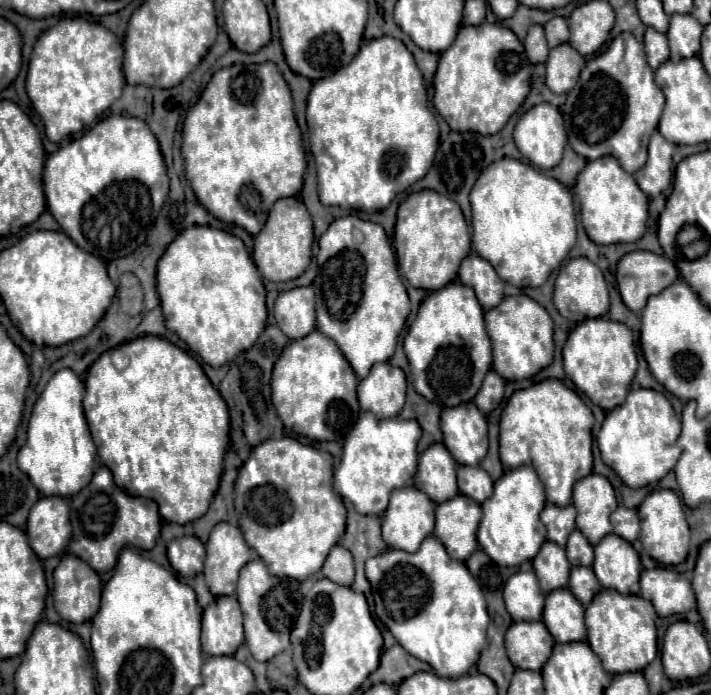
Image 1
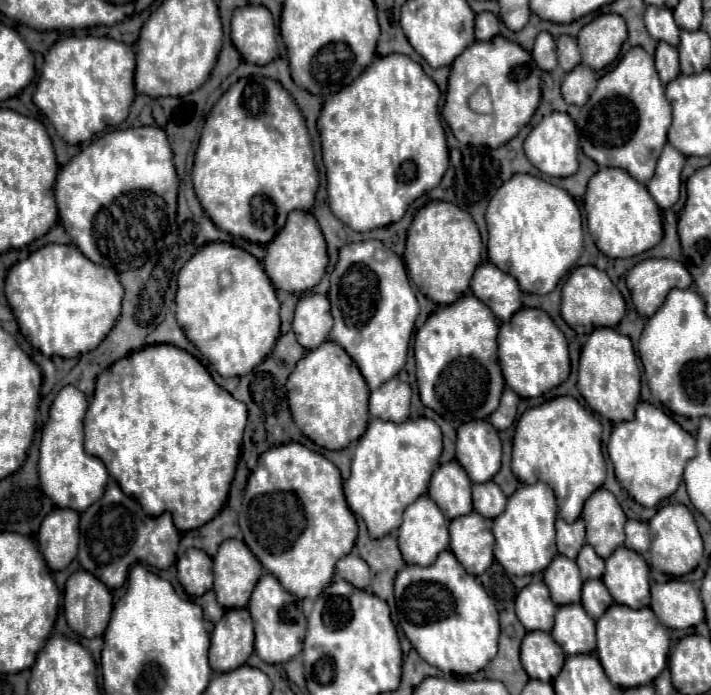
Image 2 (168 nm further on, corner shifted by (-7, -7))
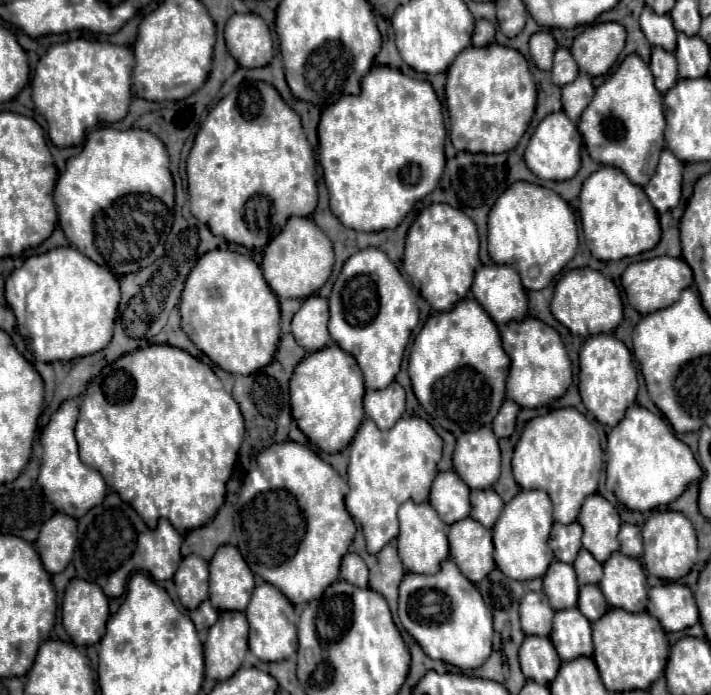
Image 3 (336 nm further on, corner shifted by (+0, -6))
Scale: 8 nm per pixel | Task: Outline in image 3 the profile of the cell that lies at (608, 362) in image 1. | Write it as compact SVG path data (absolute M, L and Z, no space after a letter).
M600 333L586 339L580 349L580 373L578 373L578 391L586 409L608 427L614 427L624 419L626 409L636 401L638 379L632 365L632 355L622 341L612 333Z

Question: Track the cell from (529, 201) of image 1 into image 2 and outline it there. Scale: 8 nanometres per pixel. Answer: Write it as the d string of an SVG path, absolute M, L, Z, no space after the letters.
M515 174L509 182L505 182L491 198L485 220L489 230L489 260L497 268L503 268L503 272L513 274L519 280L523 292L549 294L583 252L583 224L575 200L563 188L557 188L531 174Z

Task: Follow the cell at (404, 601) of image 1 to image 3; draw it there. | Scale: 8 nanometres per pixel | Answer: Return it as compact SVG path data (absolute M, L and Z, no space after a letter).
M452 559L442 561L440 571L434 575L404 575L398 593L398 619L430 659L458 669L476 669L490 657L492 613L476 585L460 573Z

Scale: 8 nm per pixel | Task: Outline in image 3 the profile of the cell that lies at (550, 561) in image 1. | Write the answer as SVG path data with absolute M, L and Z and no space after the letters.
M552 561L542 579L544 579L544 593L548 595L548 601L556 611L560 607L576 607L578 583L572 565Z

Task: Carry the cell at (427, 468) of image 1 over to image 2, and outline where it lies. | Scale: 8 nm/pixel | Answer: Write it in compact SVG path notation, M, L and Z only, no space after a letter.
M453 460L435 470L429 484L429 498L439 504L439 510L447 516L447 520L453 520L455 516L473 512L471 486L469 476Z

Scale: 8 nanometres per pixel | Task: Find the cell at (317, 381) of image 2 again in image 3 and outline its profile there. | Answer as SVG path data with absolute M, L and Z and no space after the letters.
M328 345L310 353L296 365L290 377L292 417L300 431L326 453L338 453L350 445L364 419L362 397L362 371L352 355L344 353L338 345Z

